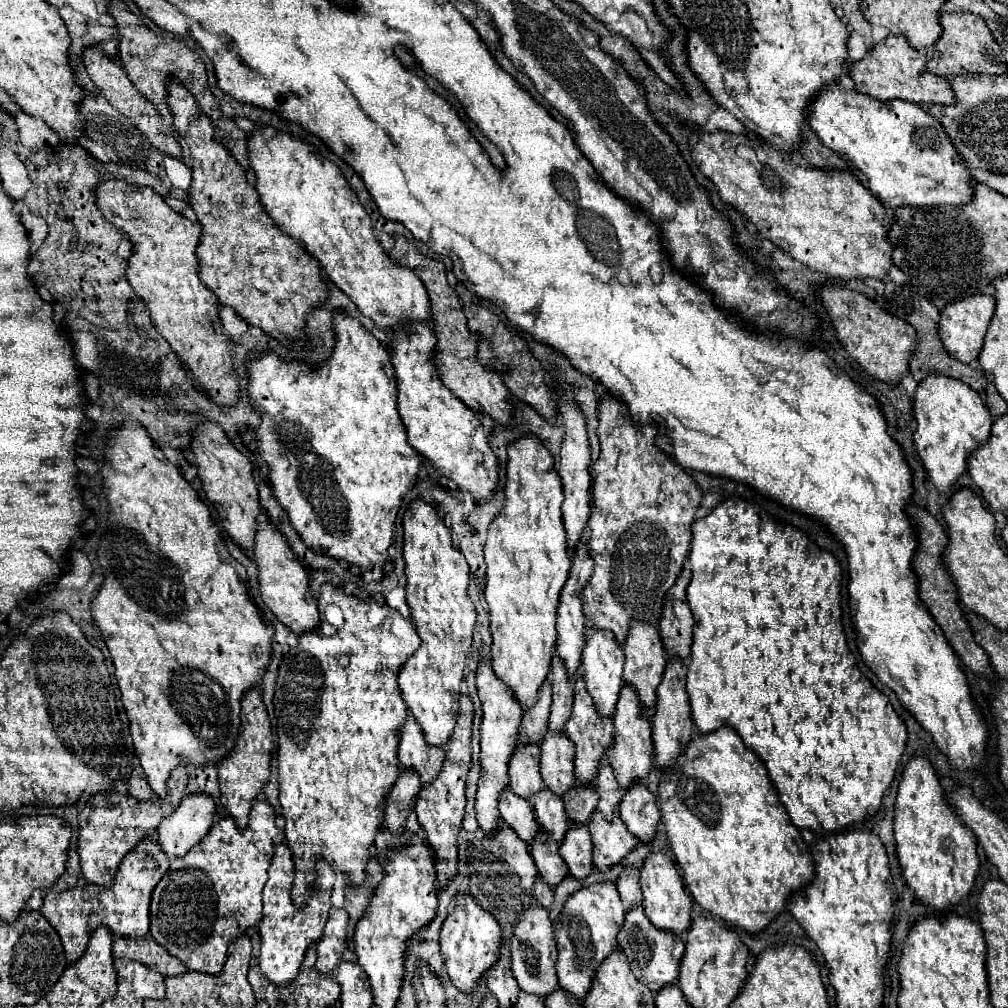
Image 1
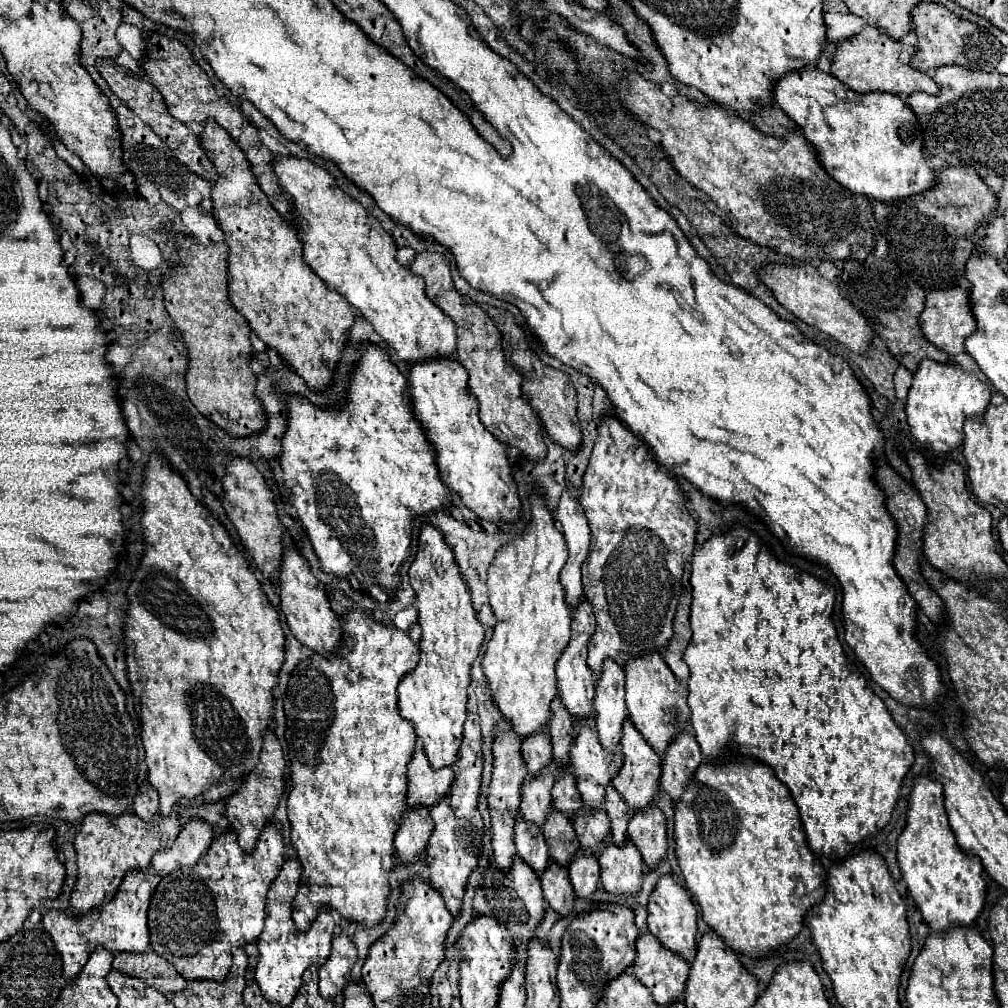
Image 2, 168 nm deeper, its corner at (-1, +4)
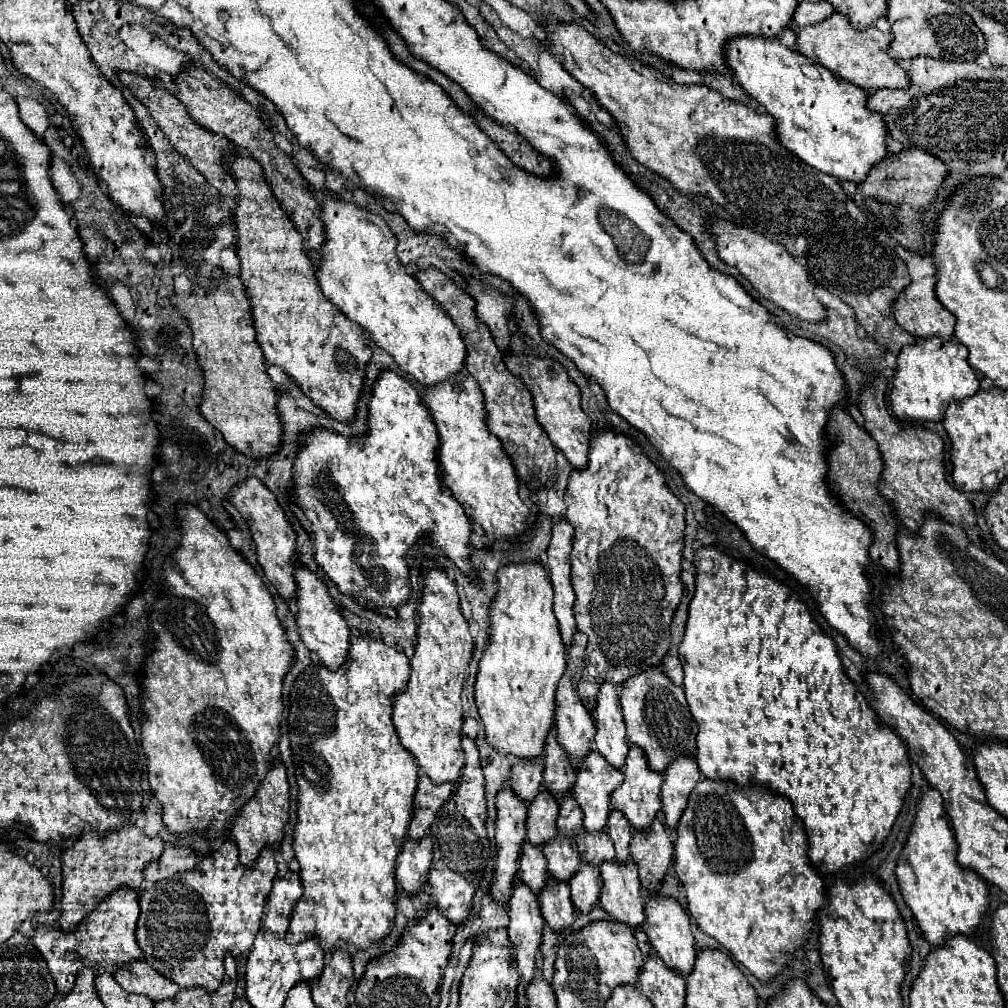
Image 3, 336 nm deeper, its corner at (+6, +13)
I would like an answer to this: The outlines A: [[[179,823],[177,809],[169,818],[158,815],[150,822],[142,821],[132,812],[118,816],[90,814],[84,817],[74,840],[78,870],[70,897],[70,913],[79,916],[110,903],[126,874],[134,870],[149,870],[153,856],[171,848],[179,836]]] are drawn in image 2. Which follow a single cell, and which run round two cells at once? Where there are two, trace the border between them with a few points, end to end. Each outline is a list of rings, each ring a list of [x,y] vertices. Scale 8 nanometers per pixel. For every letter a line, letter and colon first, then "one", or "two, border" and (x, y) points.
A: one

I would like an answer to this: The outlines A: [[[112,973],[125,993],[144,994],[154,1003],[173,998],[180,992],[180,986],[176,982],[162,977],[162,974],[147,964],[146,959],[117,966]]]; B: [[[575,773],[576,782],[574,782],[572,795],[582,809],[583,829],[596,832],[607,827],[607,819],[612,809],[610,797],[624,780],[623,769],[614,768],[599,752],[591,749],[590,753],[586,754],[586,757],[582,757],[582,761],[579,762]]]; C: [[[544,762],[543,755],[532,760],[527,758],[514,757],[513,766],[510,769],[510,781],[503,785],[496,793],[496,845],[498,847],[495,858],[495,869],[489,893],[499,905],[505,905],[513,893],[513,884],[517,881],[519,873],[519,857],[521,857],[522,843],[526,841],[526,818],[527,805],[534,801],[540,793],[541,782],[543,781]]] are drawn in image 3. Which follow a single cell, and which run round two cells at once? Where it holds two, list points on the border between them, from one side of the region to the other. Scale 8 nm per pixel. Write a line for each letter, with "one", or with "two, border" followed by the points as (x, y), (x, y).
A: one
B: one
C: two, border (507, 782), (510, 784), (513, 792), (527, 804)

